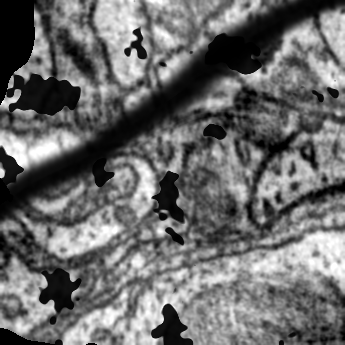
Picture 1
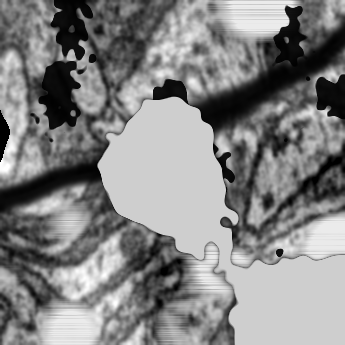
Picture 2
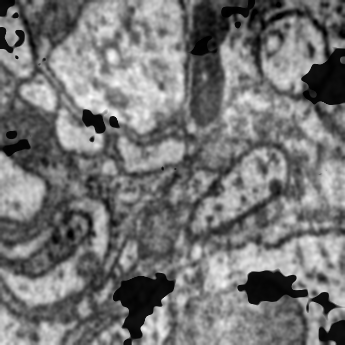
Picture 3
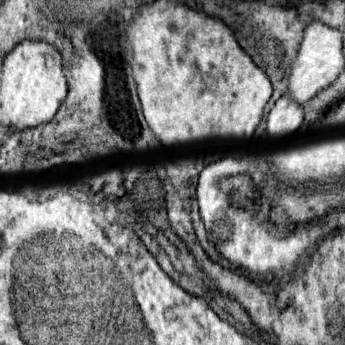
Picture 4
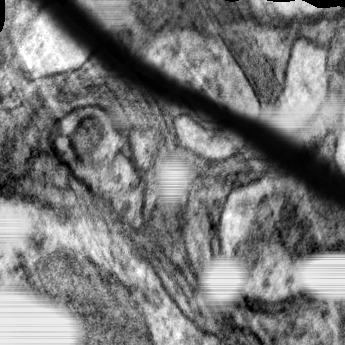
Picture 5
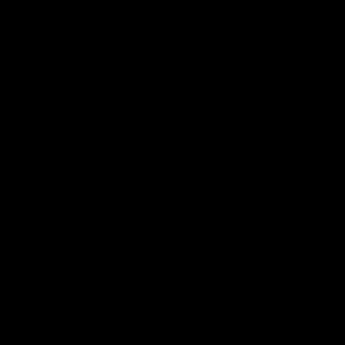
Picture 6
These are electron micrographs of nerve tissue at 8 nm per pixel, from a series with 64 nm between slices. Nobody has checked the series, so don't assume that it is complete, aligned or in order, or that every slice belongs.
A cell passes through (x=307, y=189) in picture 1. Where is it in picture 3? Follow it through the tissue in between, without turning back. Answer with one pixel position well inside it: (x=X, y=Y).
(x=247, y=183)

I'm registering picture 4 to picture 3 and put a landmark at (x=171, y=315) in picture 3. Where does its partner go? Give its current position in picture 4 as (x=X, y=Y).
(x=134, y=279)

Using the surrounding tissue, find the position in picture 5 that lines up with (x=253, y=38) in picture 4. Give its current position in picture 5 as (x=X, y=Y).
(x=247, y=54)

